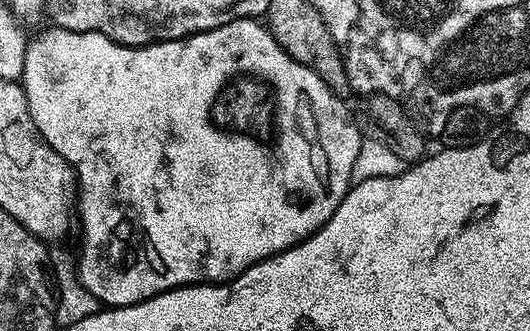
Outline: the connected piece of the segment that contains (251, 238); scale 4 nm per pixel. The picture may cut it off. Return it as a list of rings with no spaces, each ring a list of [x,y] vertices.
[[[239,18],[237,22],[231,22],[225,26],[219,26],[213,30],[207,30],[201,34],[189,34],[187,38],[175,38],[172,42],[153,42],[151,46],[120,46],[114,40],[102,36],[98,32],[74,32],[73,30],[52,29],[38,44],[40,50],[29,47],[24,52],[24,73],[22,75],[22,85],[26,92],[26,100],[30,104],[30,116],[38,128],[38,132],[43,136],[44,142],[54,152],[58,152],[61,157],[68,162],[74,175],[74,186],[78,191],[78,214],[80,210],[80,226],[84,229],[84,243],[80,246],[80,258],[78,254],[78,265],[76,275],[80,278],[80,284],[90,296],[94,296],[105,307],[129,306],[138,304],[147,298],[153,298],[156,294],[161,294],[167,290],[176,290],[179,286],[195,286],[197,284],[215,284],[227,282],[237,278],[243,270],[266,260],[270,256],[280,254],[288,250],[291,246],[296,246],[309,238],[322,224],[334,216],[338,204],[348,195],[352,181],[352,169],[354,160],[358,160],[358,148],[362,141],[362,133],[356,127],[356,122],[352,119],[352,114],[348,111],[348,102],[339,98],[322,79],[306,64],[298,64],[298,60],[290,57],[285,50],[274,40],[274,36],[268,30],[263,21],[254,18]]]

